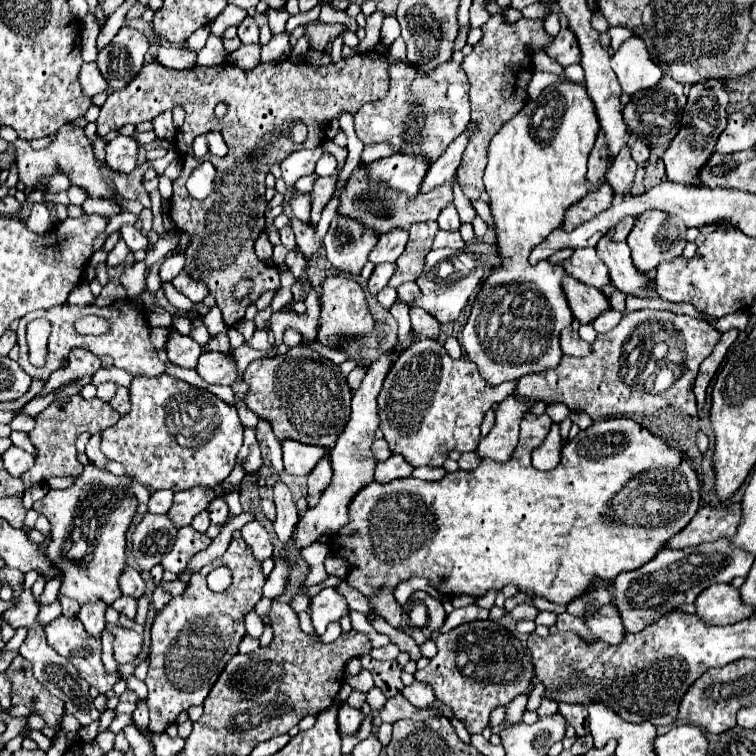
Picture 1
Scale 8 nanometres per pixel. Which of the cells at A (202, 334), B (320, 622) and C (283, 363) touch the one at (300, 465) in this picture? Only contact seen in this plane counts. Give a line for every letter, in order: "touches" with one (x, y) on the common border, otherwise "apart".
A: apart
B: apart
C: touches (306, 443)

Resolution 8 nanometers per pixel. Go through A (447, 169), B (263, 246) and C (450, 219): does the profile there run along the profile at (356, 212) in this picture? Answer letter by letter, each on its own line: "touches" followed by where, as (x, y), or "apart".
A: touches (434, 189)
B: apart
C: touches (442, 209)

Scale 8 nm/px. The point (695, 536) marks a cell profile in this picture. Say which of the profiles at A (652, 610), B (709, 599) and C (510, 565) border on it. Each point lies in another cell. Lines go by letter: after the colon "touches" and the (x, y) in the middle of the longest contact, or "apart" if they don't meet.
A: touches (697, 545)
B: apart
C: touches (682, 527)

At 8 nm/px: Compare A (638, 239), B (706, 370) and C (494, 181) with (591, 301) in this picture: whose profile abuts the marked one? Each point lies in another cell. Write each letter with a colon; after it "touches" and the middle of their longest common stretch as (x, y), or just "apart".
A: apart
B: apart
C: touches (565, 298)

